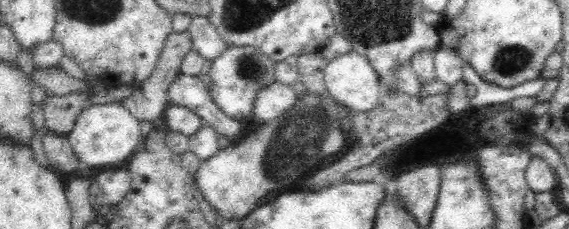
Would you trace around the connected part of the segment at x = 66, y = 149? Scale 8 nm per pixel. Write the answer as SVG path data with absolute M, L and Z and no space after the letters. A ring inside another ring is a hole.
M46 131L43 135L42 143L48 161L53 167L68 173L82 167L82 163L80 163L78 156L72 150L72 146L70 146L66 136Z

